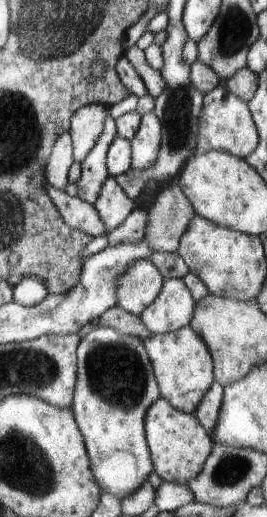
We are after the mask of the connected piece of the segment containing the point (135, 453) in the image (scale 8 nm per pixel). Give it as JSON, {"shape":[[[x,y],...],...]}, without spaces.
{"shape":[[[97,327],[80,339],[76,355],[78,373],[70,408],[84,438],[98,485],[121,500],[133,494],[154,469],[144,431],[145,413],[161,397],[154,370],[141,338],[122,335],[107,327]]]}

